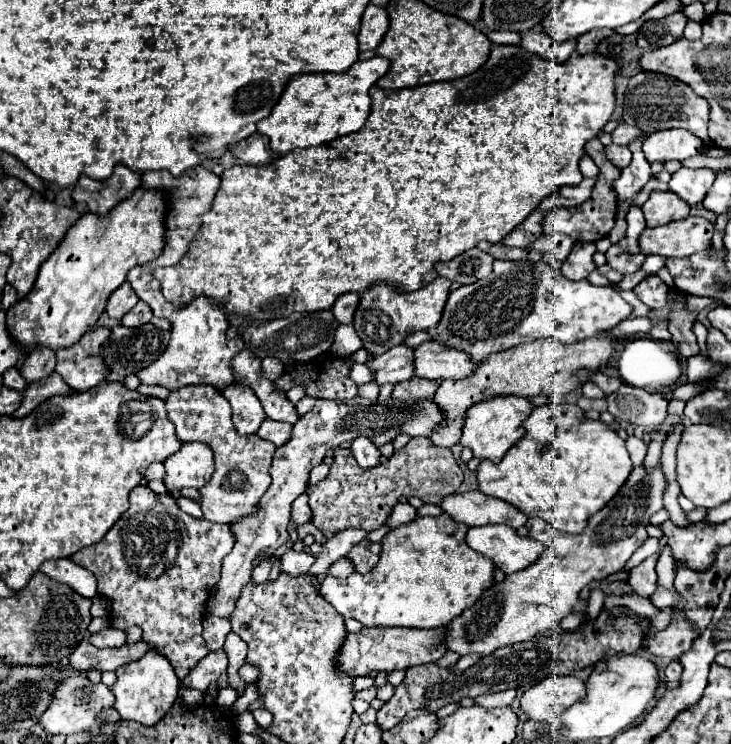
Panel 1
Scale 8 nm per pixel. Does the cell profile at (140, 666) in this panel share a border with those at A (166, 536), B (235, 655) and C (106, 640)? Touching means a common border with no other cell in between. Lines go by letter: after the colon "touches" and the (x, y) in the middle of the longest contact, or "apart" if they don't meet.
A: touches (169, 662)
B: apart
C: apart

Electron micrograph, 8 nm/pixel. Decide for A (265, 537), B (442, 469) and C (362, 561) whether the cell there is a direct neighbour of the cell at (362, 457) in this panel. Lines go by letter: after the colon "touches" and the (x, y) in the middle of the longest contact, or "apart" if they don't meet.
A: touches (362, 435)
B: touches (358, 464)
C: apart

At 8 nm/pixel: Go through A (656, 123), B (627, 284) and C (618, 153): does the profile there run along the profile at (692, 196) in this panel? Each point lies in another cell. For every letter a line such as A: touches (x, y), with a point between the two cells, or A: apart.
A: apart
B: apart
C: apart

